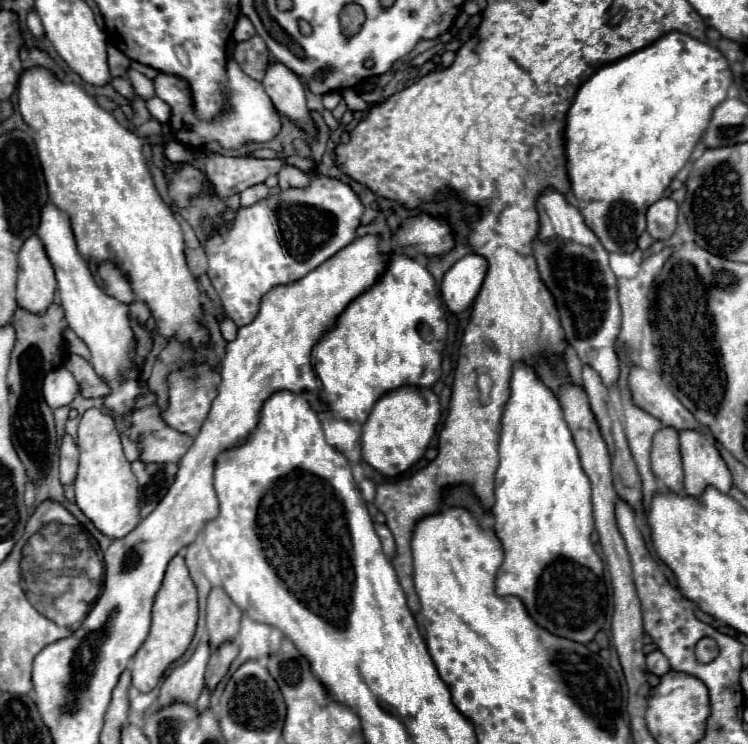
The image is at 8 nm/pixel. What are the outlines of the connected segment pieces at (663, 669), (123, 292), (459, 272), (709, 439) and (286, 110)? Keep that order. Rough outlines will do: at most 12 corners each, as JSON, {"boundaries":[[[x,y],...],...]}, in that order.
{"boundaries":[[[660,650],[646,656],[646,668],[656,676],[670,672]],[[100,262],[104,292],[122,302],[134,302],[124,272],[114,262]],[[468,254],[444,274],[440,292],[452,314],[470,308],[488,262]],[[708,430],[680,432],[684,490],[728,492],[732,476]],[[282,62],[266,68],[262,84],[282,116],[314,132],[304,86]]]}

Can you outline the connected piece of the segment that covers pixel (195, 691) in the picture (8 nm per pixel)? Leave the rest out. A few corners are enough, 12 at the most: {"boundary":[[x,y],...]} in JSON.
{"boundary":[[208,640],[160,686],[158,706],[196,702],[210,658]]}

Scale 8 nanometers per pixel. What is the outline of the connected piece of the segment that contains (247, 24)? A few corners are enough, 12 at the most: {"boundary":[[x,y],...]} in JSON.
{"boundary":[[240,16],[234,32],[236,42],[252,38],[256,34],[252,22]]}

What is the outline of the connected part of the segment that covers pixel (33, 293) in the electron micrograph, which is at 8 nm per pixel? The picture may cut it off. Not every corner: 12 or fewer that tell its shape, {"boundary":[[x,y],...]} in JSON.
{"boundary":[[42,242],[18,252],[18,306],[44,314],[56,280]]}

